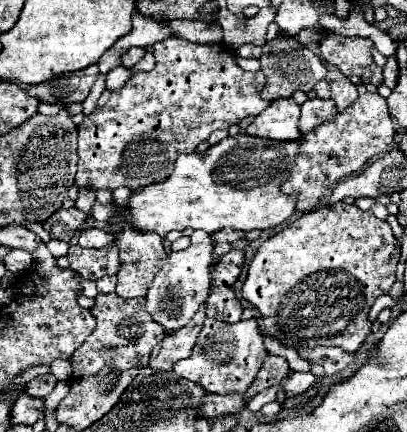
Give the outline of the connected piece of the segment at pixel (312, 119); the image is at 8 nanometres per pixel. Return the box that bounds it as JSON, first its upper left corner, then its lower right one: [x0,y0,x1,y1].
[299,98,337,132]

